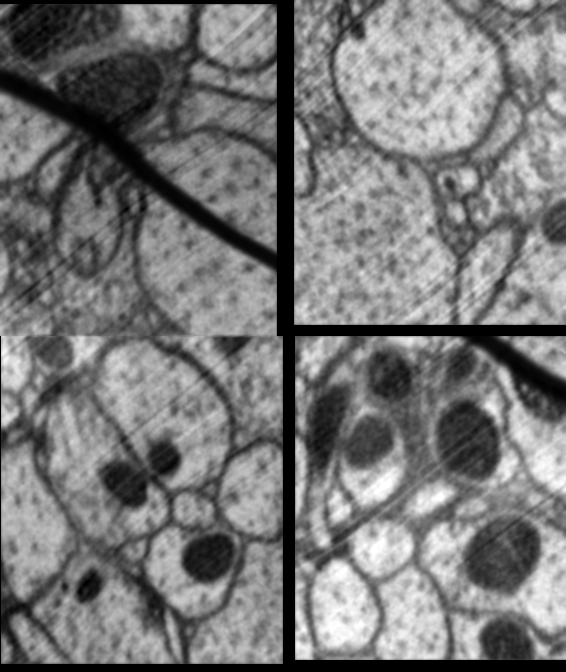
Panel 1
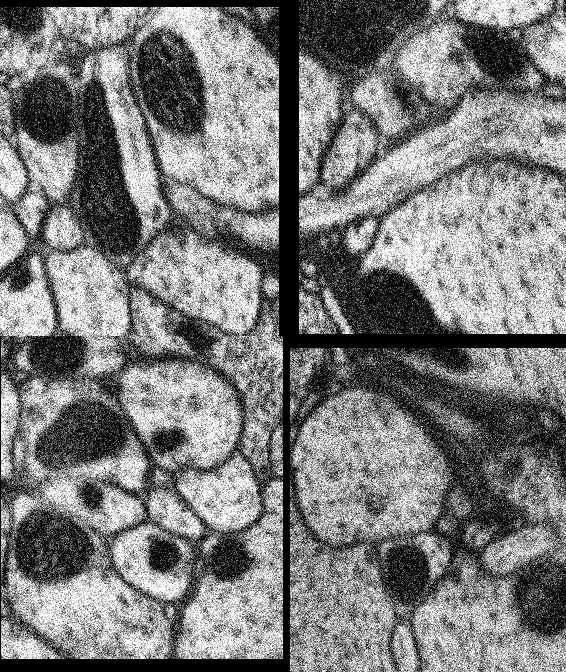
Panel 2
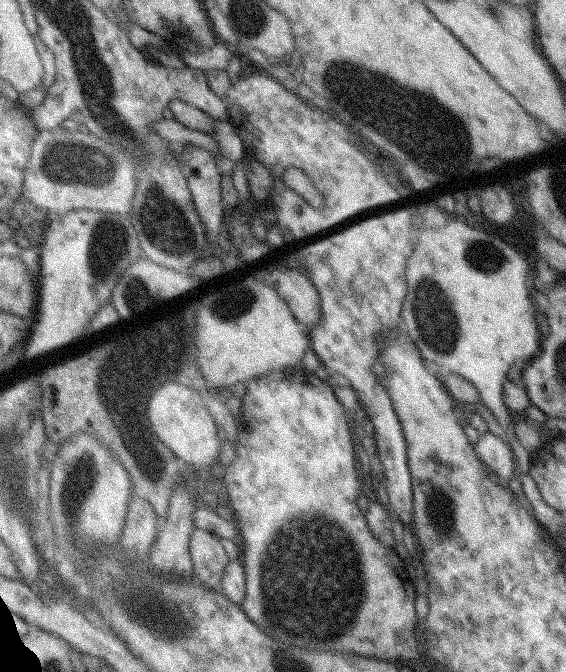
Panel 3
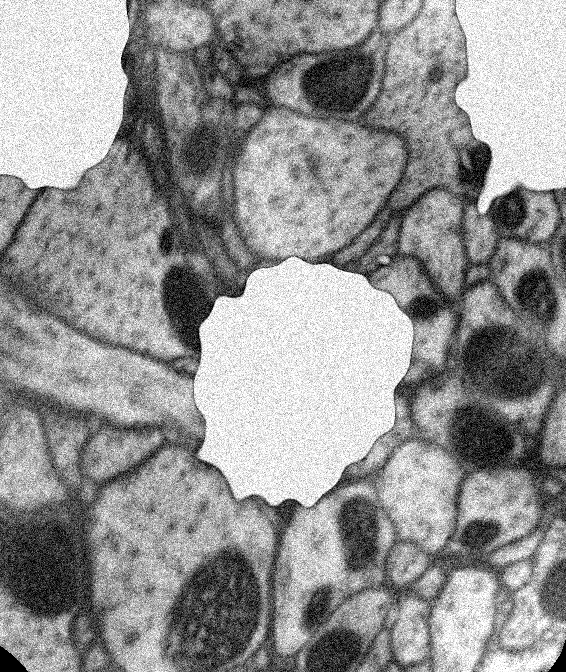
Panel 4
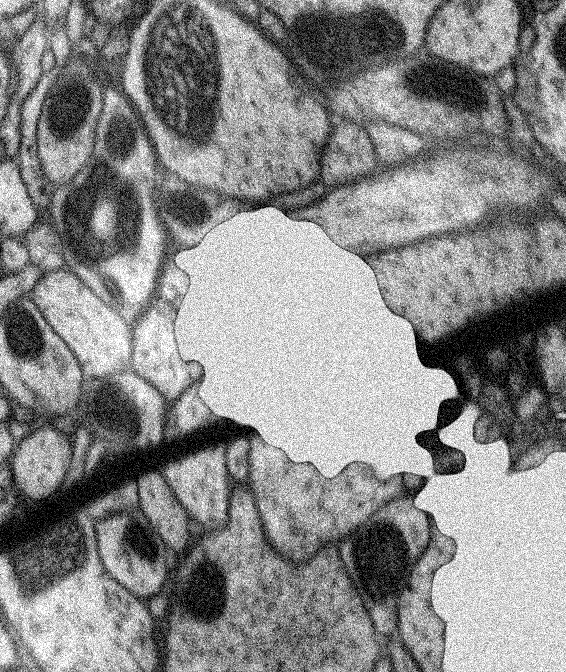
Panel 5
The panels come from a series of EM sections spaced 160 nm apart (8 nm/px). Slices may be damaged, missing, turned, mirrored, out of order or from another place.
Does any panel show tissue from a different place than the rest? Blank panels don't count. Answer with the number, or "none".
3

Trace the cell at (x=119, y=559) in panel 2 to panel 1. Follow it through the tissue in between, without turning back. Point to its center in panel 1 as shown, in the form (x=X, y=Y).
(x=195, y=570)

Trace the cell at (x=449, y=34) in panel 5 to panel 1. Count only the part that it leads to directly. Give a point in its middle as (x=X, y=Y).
(x=239, y=31)

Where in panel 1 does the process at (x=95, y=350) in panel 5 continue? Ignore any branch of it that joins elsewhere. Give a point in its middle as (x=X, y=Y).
(x=414, y=642)

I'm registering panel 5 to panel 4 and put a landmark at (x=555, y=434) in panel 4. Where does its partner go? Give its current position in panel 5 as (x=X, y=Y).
(x=55, y=457)

